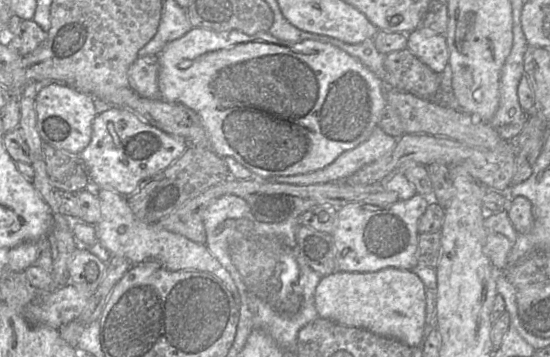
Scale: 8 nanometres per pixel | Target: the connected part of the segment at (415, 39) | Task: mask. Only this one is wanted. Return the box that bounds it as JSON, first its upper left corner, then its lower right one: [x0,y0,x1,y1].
[407,27,449,73]

